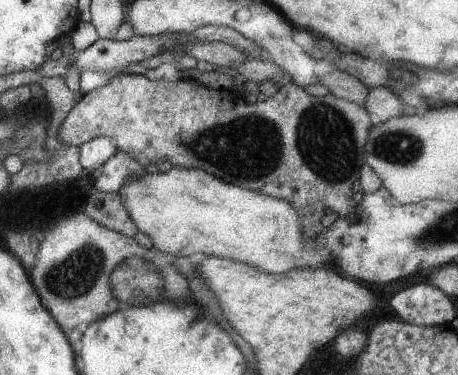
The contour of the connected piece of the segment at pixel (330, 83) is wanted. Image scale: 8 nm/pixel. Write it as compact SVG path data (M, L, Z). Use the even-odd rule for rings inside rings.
M345 71L322 74L318 82L323 84L336 97L364 105L369 88L355 76Z

